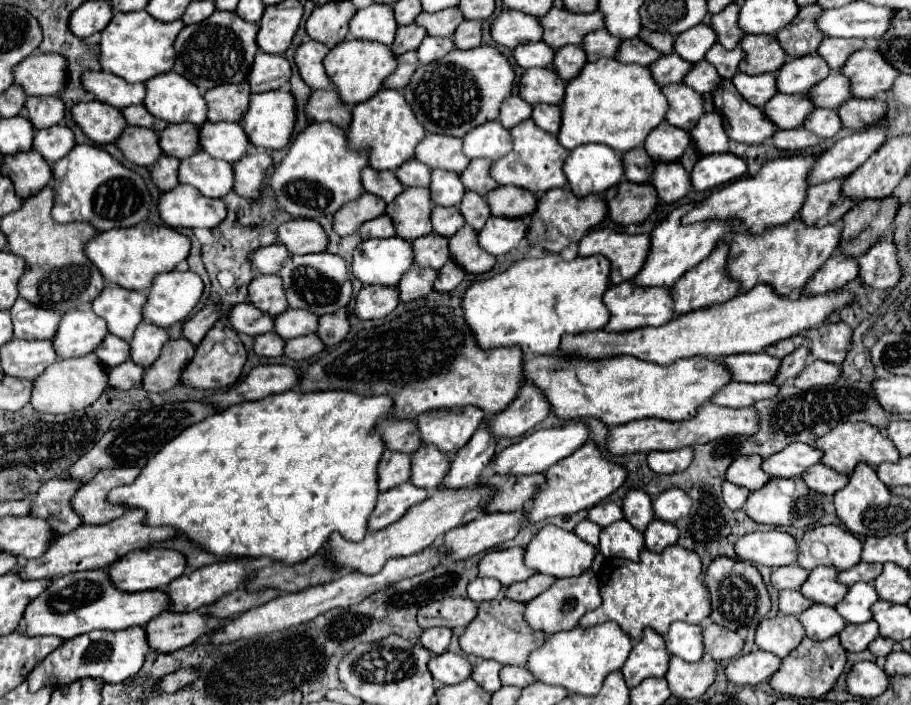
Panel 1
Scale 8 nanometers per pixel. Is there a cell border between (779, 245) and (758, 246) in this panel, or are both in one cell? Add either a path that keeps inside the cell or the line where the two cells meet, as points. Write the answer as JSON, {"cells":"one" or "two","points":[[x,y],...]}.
{"cells":"one","points":[[777,243]]}

